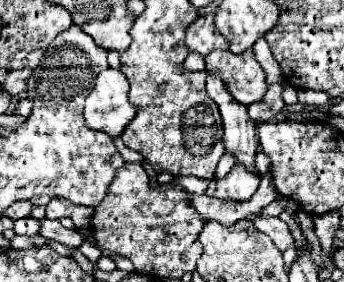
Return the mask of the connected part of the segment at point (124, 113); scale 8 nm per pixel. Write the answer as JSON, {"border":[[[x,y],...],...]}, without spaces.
{"border":[[[102,70],[84,104],[86,126],[116,138],[124,132],[134,116],[136,108],[128,102],[126,76],[120,70]]]}

